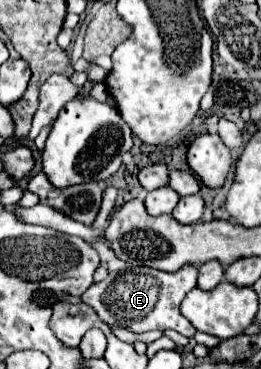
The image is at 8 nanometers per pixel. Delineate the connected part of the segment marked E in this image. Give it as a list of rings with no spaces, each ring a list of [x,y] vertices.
[[[185,265],[175,273],[165,273],[149,267],[125,269],[109,273],[103,281],[93,283],[83,295],[81,301],[91,305],[103,323],[109,327],[123,327],[133,333],[143,333],[151,329],[175,329],[185,337],[195,335],[195,327],[181,315],[179,305],[185,295],[197,285],[197,267]]]

